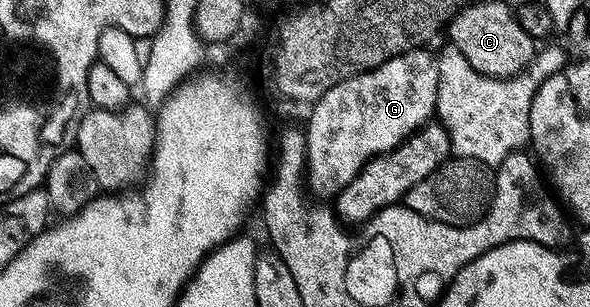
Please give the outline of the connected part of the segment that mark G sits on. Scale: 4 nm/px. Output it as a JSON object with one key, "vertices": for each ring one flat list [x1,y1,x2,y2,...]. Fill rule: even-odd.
{"vertices":[[428,49,407,51,361,75,350,77,334,89,330,89,315,102,309,111,308,125,304,127,307,153,305,155,306,187,311,196,331,200,365,165,374,157,385,155,419,131,436,115,436,94,438,93,437,56]]}

